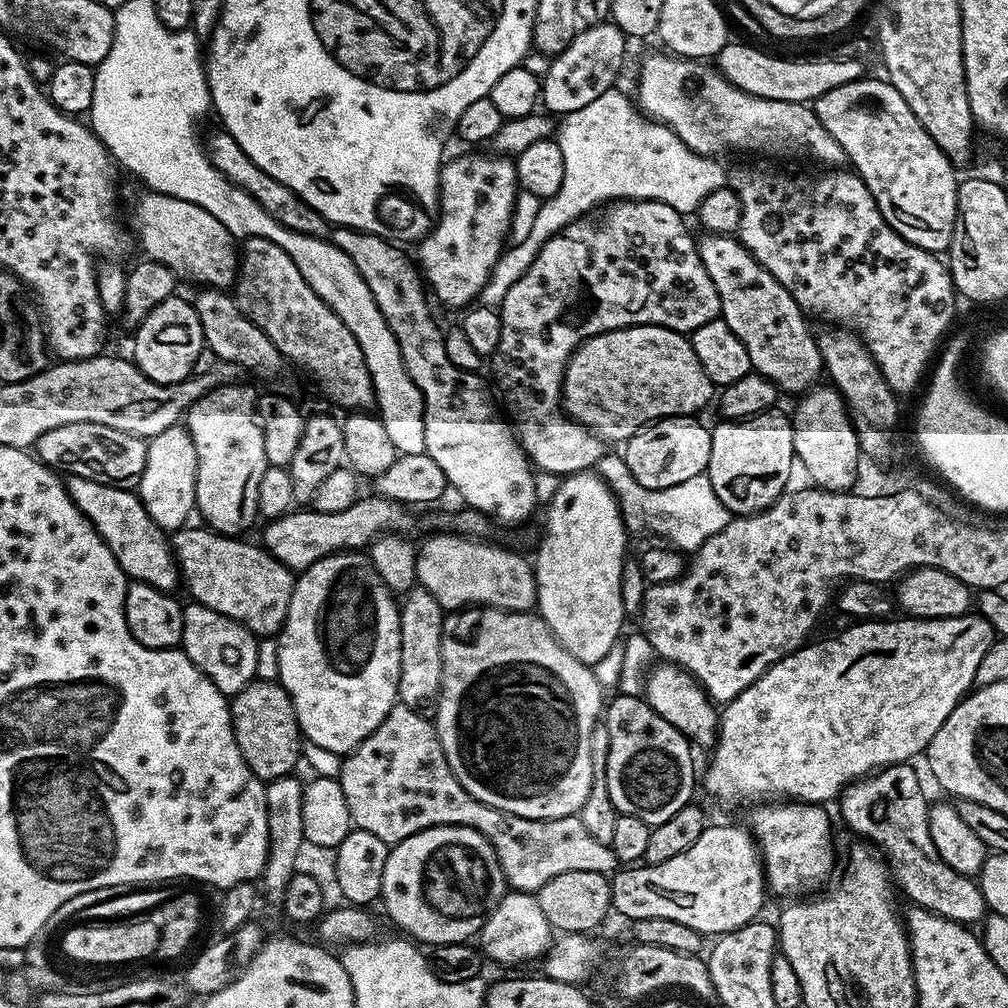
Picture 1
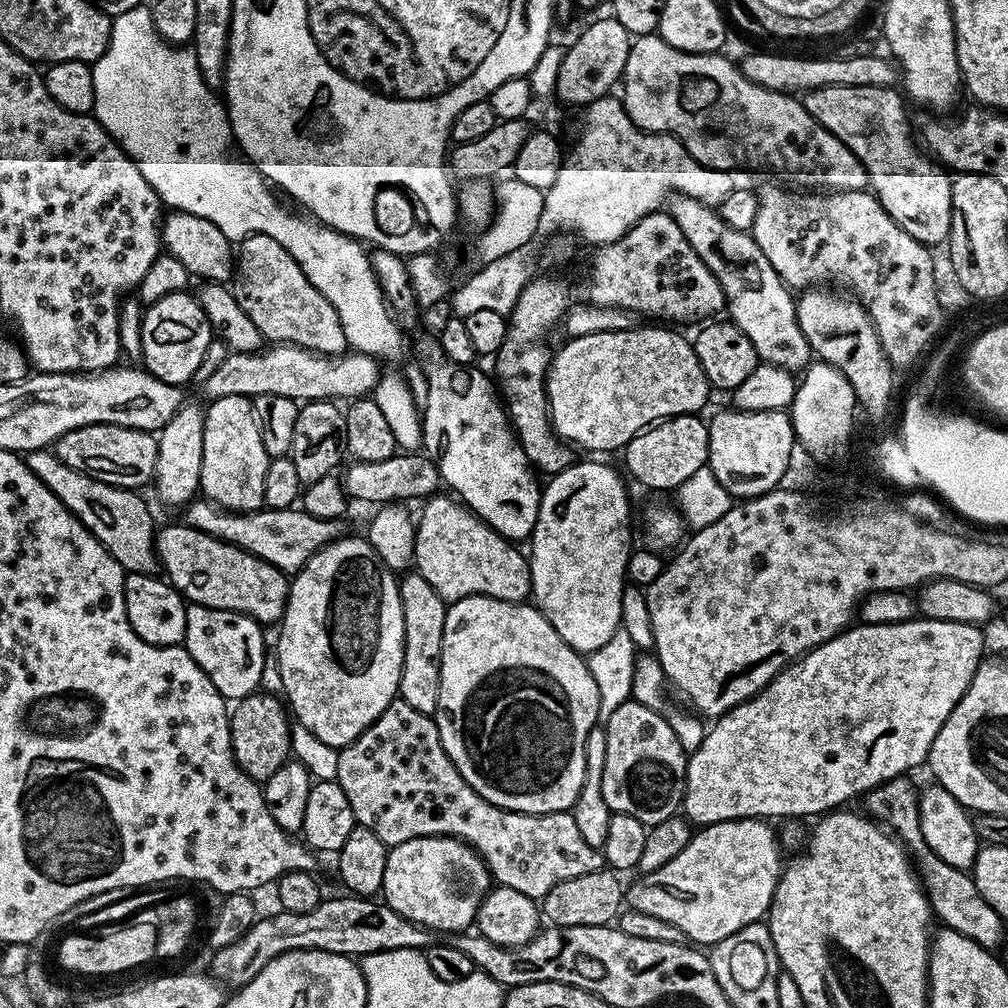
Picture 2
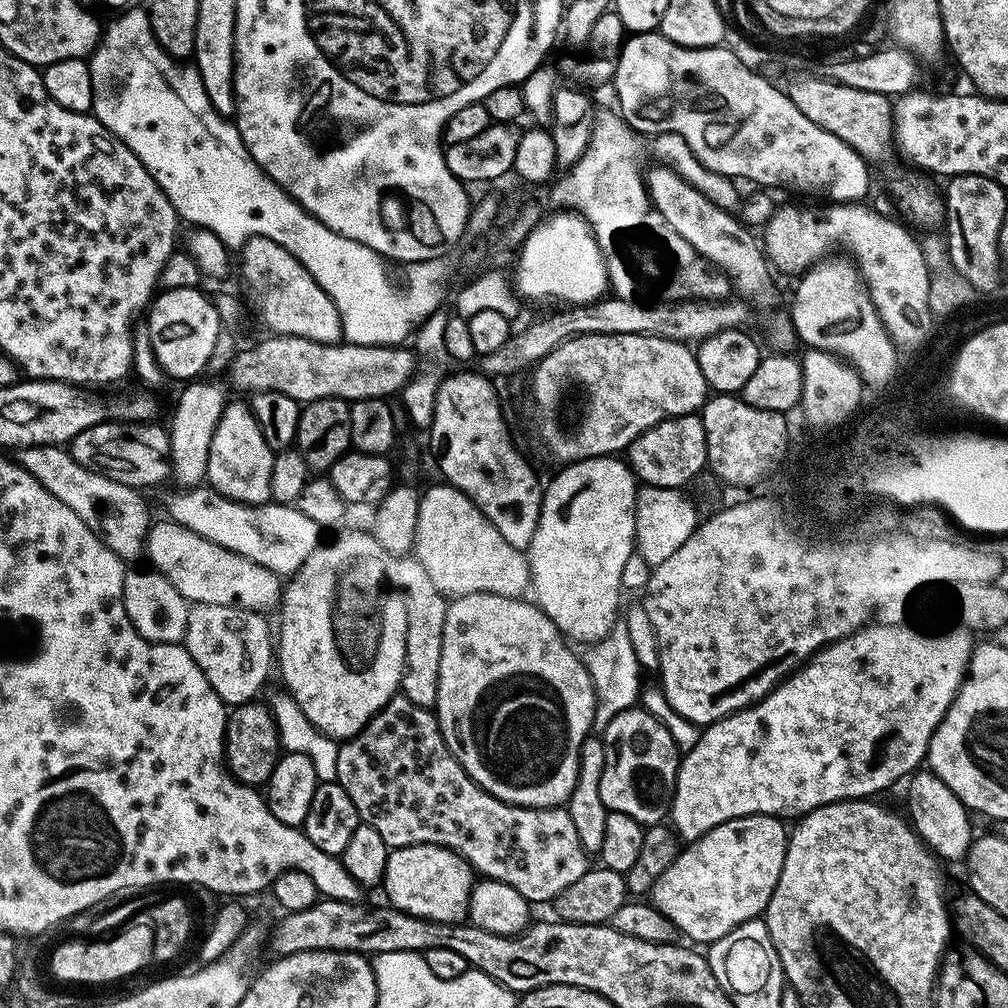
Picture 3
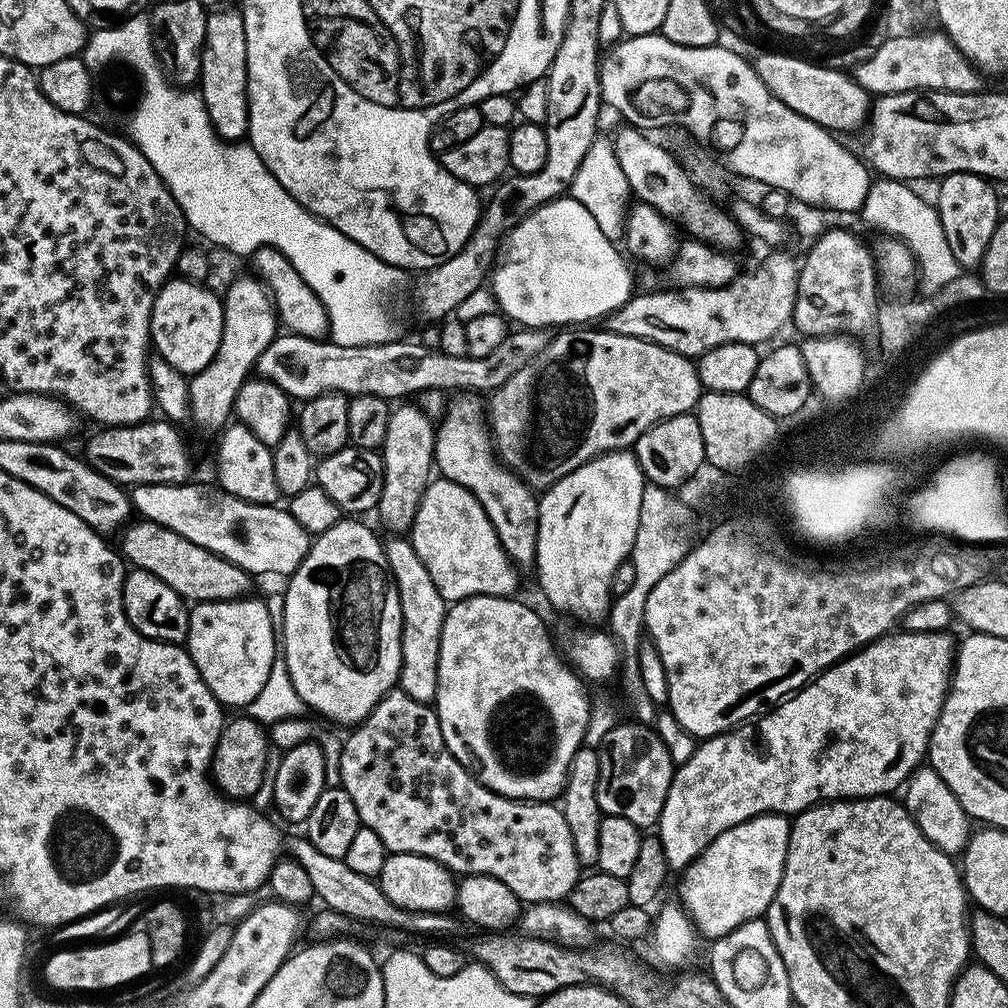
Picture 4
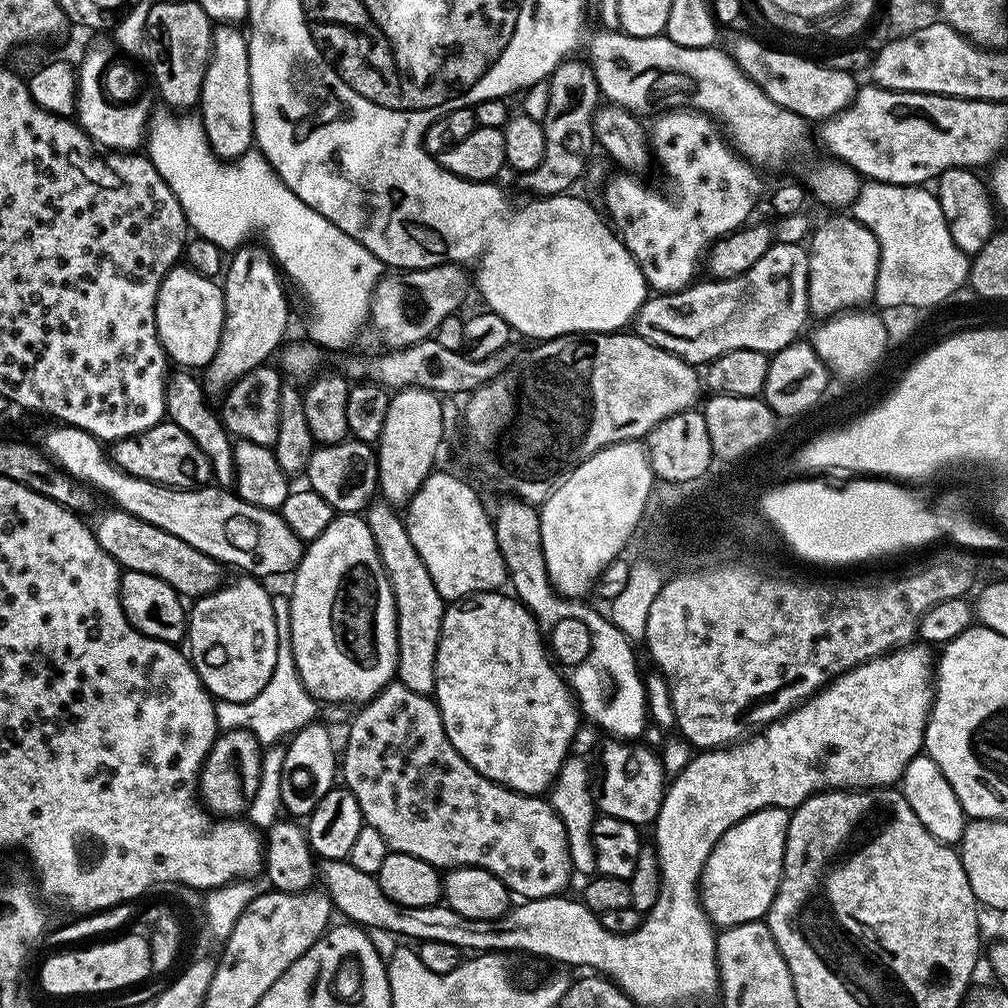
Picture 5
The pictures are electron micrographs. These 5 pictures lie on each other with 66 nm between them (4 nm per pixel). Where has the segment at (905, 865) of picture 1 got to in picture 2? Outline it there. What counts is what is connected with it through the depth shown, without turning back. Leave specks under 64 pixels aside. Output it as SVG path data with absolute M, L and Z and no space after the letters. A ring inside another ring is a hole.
M908 778L887 780L885 784L871 788L863 797L862 803L865 808L863 811L871 819L885 829L891 830L906 845L922 881L922 887L928 894L928 903L932 905L933 917L943 927L958 930L958 934L966 934L966 938L978 942L986 949L995 949L997 947L995 944L1004 936L1006 921L992 909L990 902L986 902L986 898L978 894L978 886L965 869L946 866L946 862L942 862L942 858L938 858L934 850L926 846L918 818L918 792L917 789L912 789Z

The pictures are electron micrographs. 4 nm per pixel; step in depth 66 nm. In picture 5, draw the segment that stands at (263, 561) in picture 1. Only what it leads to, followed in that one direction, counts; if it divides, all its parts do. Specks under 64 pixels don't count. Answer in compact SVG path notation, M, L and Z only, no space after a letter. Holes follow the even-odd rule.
M111 511L101 518L100 525L95 525L94 531L102 550L113 556L121 569L154 574L154 578L162 578L162 582L169 584L184 598L209 596L221 587L225 569L220 561L202 554L202 550L194 550L194 546L182 542L182 538L174 538L174 534L158 526L150 526L150 522L134 518L129 512Z

